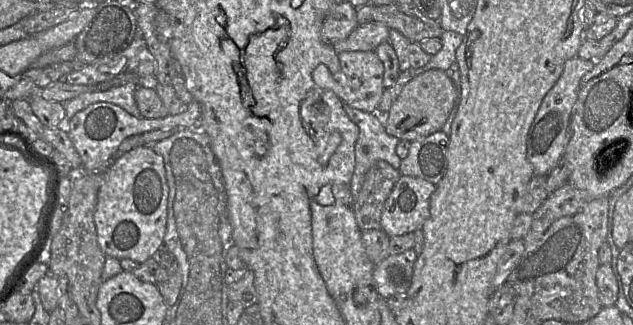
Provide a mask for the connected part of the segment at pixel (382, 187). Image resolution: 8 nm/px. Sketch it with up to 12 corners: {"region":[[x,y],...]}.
{"region":[[384,160],[364,177],[353,211],[360,231],[382,229],[384,203],[401,174]]}

